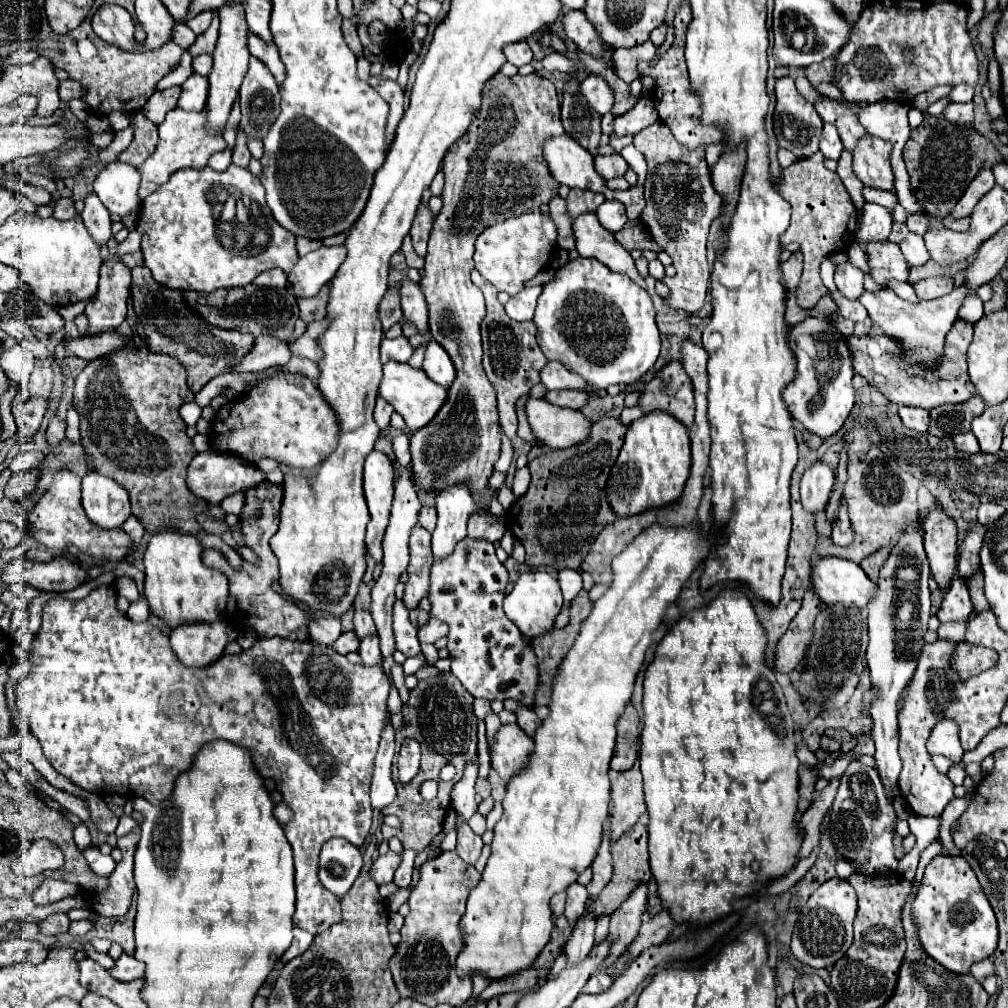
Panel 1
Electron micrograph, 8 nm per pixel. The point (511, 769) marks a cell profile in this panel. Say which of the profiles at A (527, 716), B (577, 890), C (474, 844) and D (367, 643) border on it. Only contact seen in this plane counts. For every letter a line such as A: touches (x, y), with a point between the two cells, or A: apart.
A: touches (523, 731)
B: apart
C: apart
D: apart

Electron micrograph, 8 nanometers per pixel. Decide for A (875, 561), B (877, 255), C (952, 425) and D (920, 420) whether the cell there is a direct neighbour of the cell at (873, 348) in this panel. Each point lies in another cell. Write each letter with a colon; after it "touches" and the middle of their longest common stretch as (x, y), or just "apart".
A: apart
B: apart
C: touches (952, 403)
D: touches (913, 406)

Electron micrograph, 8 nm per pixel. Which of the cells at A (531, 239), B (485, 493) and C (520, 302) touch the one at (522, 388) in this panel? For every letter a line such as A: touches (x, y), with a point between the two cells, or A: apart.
A: touches (486, 279)
B: touches (482, 344)
C: touches (512, 318)

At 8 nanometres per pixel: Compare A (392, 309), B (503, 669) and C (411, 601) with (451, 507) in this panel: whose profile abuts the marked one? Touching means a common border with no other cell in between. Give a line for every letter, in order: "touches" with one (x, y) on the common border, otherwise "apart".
A: apart
B: touches (453, 550)
C: touches (431, 546)

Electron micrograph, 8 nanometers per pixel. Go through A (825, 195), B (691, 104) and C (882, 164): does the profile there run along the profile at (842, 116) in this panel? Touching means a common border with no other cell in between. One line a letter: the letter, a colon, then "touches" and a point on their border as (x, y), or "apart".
A: apart
B: apart
C: touches (857, 141)

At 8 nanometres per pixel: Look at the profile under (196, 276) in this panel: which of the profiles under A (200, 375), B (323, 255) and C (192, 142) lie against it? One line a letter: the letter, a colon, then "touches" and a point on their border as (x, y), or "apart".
A: touches (159, 283)
B: touches (294, 266)
C: touches (170, 176)

